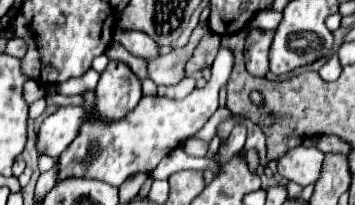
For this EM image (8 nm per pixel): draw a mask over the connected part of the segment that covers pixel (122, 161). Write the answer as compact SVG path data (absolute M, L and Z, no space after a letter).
M219 48L207 88L197 88L183 100L143 96L133 112L129 112L119 122L111 122L111 126L103 126L93 120L91 114L93 92L85 92L87 118L83 122L83 130L79 132L79 138L75 138L75 142L71 142L71 146L59 156L59 178L67 178L75 174L83 178L103 180L111 186L121 186L131 174L153 172L169 152L173 152L183 140L191 138L197 130L201 130L203 124L211 118L211 114L217 110L219 88L227 82L233 64L235 64L233 50Z

